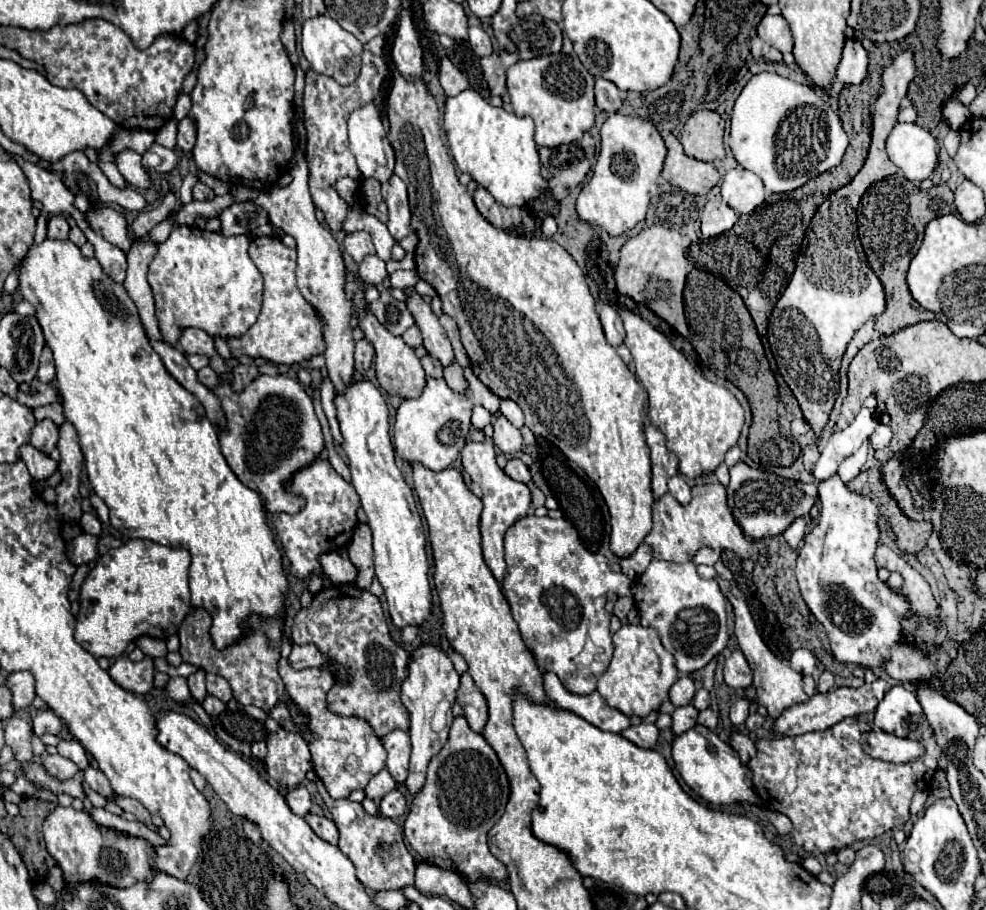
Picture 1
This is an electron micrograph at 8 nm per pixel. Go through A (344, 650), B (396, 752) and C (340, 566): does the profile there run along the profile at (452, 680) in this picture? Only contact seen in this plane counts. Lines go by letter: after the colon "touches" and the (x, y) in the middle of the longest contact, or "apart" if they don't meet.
A: touches (400, 693)
B: touches (409, 756)
C: apart

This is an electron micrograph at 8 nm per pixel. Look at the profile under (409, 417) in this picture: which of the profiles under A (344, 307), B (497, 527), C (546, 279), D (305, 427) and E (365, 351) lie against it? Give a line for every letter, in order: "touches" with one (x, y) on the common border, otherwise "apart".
A: apart
B: touches (463, 446)
C: touches (484, 384)
D: apart
E: apart

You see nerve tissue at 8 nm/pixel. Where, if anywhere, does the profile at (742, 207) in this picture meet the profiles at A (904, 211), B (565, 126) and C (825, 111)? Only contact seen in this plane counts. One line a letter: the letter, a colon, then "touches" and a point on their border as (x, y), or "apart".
A: apart
B: apart
C: touches (756, 174)

